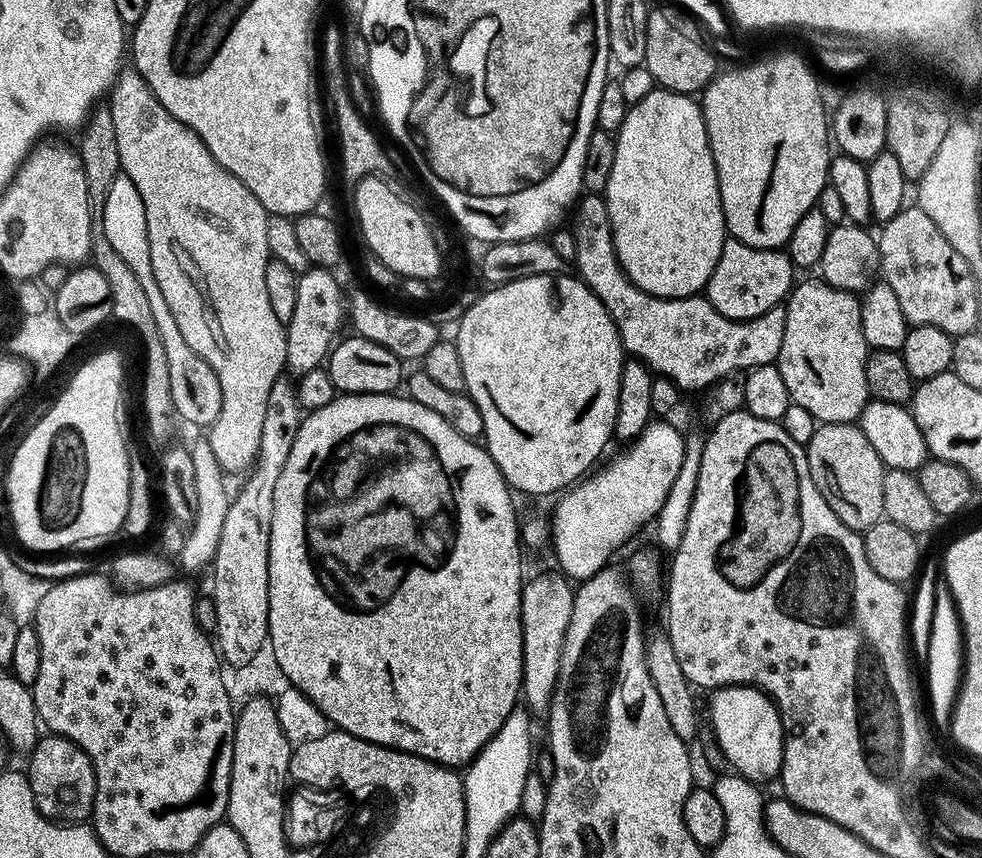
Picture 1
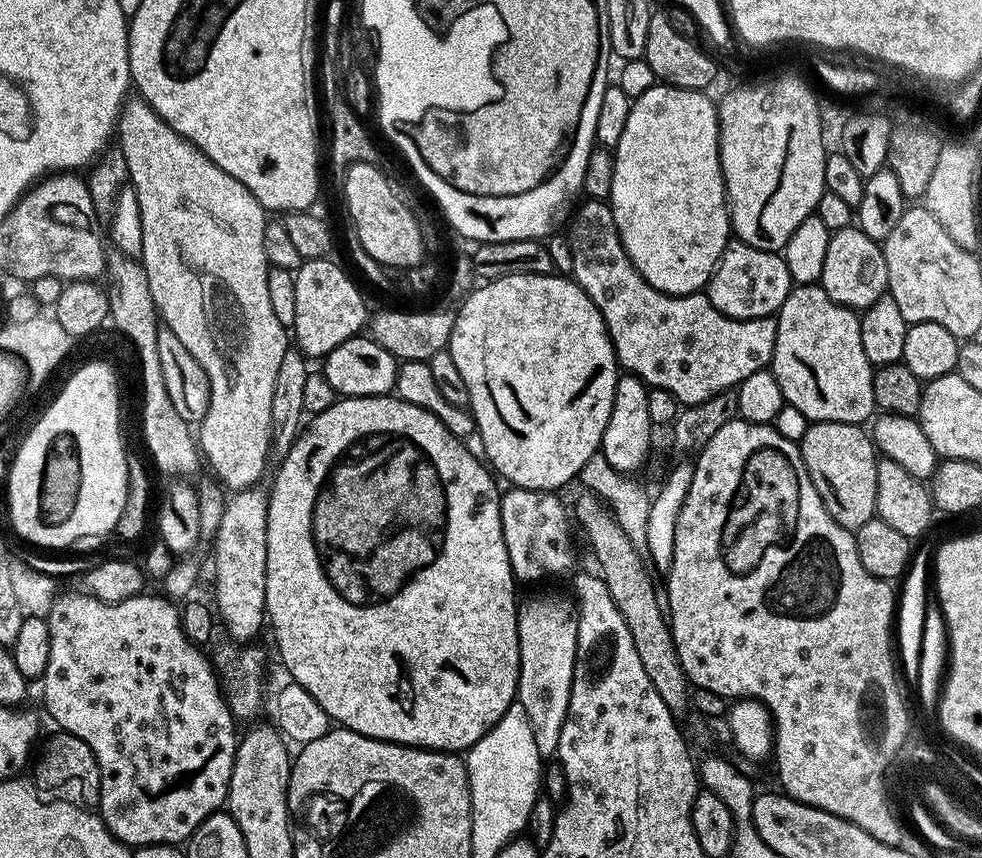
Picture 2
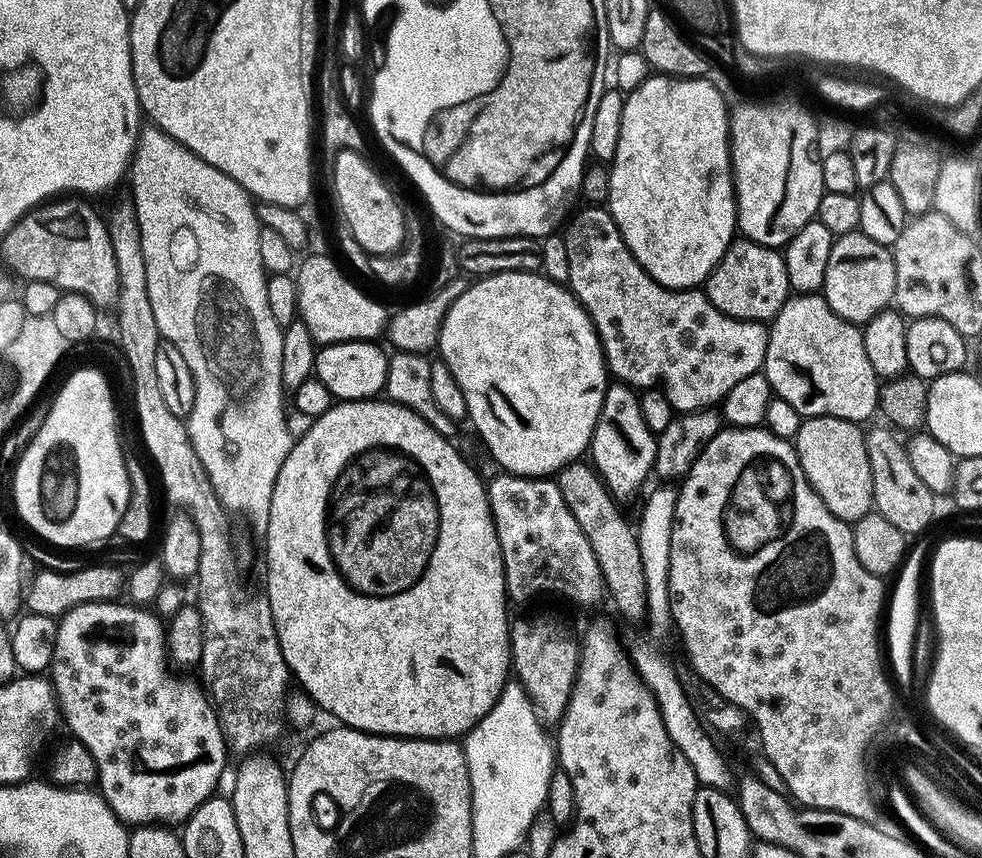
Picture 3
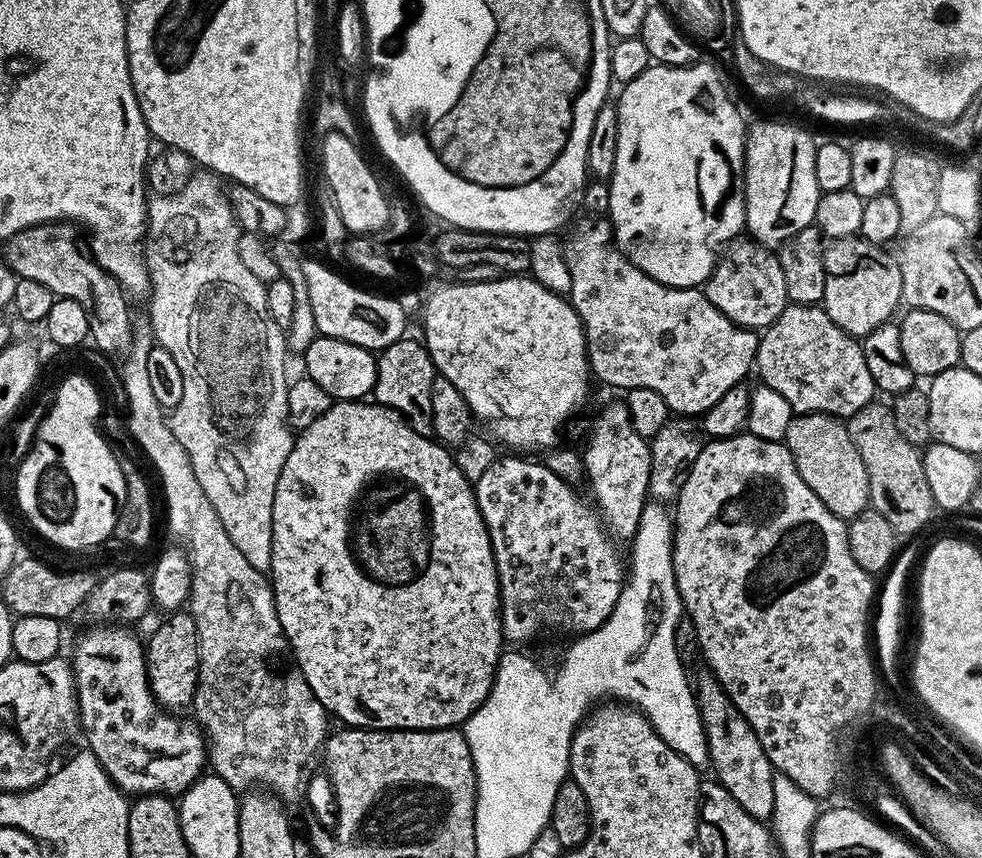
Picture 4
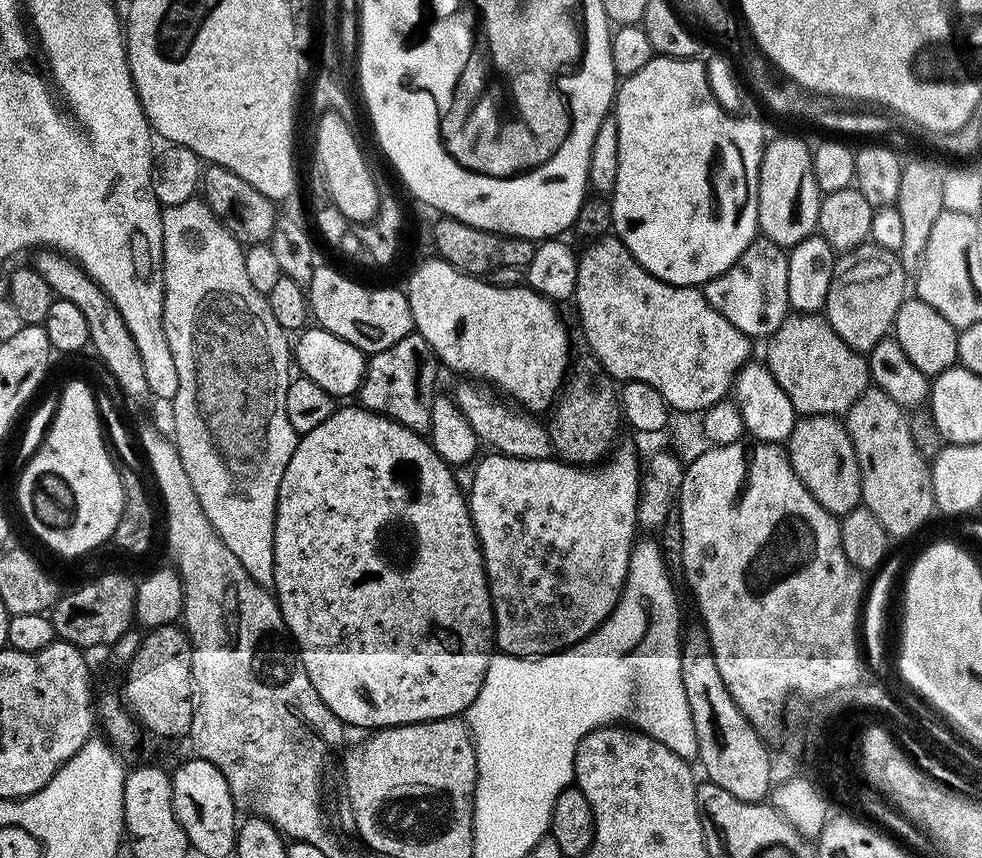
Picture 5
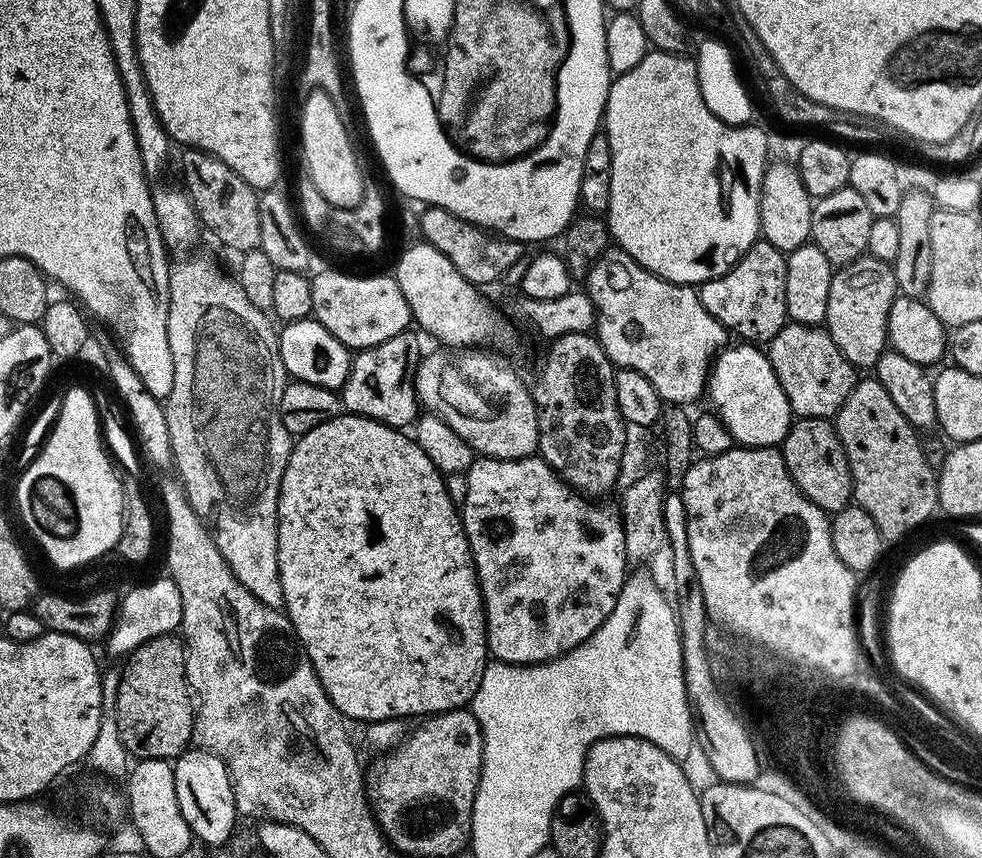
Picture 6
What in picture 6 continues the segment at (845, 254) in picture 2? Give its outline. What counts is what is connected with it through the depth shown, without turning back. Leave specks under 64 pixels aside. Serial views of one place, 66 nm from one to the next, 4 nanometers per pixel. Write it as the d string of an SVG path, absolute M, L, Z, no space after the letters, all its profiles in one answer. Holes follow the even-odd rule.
M865 254L833 271L830 302L826 306L826 330L830 338L834 338L834 346L842 350L853 368L875 369L878 358L889 347L890 306L897 295L896 279L892 273L892 265L887 260Z

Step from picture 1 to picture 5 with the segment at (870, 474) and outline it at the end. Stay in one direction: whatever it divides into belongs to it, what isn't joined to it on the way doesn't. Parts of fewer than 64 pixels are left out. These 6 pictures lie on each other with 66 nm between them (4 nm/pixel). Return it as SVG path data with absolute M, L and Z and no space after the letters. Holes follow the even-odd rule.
M800 416L786 441L788 461L810 494L834 517L861 507L858 458L845 421L835 416Z

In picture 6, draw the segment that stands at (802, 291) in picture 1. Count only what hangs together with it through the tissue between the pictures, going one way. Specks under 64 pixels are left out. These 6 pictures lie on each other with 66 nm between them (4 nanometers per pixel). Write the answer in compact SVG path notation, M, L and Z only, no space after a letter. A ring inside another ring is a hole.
M785 323L784 328L768 341L766 351L770 366L774 366L774 374L782 390L786 390L786 398L797 417L835 417L850 390L854 390L858 379L857 369L844 357L842 350L834 346L834 338L830 338L823 327Z

